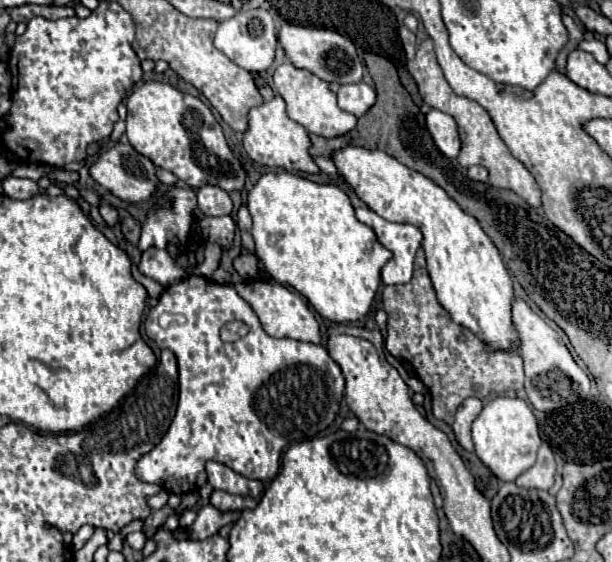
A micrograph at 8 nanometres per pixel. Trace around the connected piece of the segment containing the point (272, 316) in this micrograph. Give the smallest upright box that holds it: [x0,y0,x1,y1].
[233,280,321,342]

